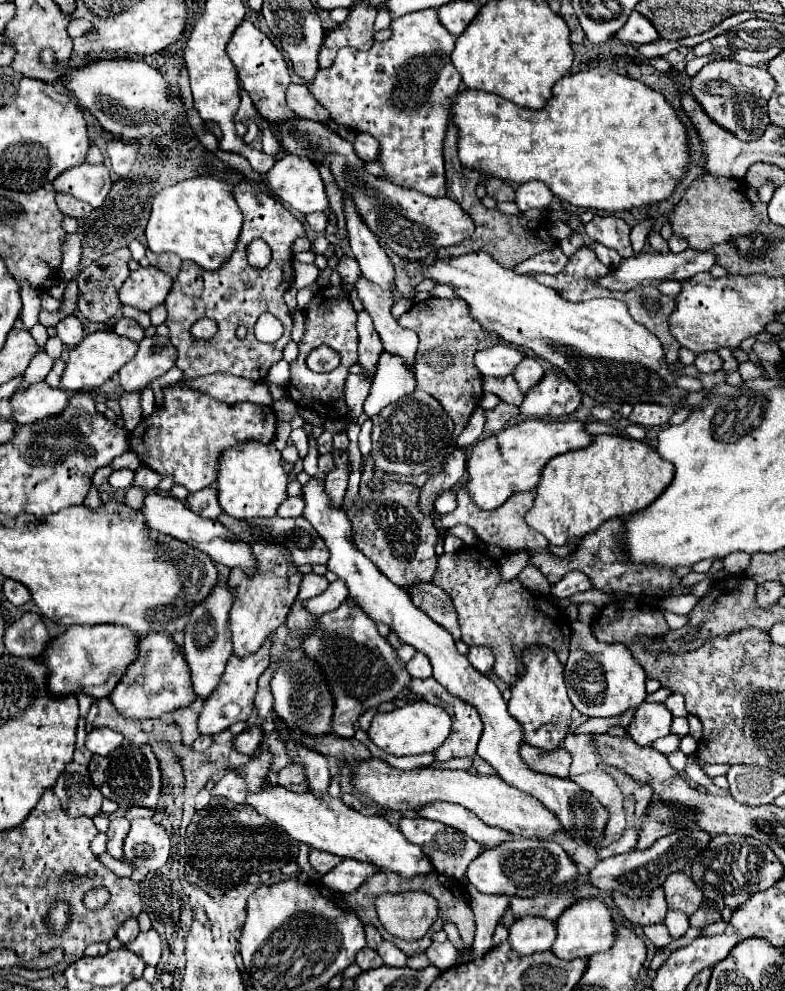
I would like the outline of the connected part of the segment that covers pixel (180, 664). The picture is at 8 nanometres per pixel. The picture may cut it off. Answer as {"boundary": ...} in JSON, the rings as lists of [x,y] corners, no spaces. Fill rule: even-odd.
{"boundary":[[[149,633],[139,641],[137,661],[127,669],[125,677],[111,691],[109,699],[113,705],[117,705],[121,715],[133,719],[155,719],[175,709],[189,707],[197,699],[185,655],[169,633]]]}

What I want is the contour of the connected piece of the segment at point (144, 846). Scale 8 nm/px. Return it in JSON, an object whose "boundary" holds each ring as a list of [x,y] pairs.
{"boundary":[[[131,819],[131,831],[125,839],[125,859],[143,871],[157,871],[169,859],[171,841],[159,823],[151,819]]]}

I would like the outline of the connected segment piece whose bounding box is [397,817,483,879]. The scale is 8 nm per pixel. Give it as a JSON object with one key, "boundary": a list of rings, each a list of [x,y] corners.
{"boundary":[[[401,817],[397,821],[397,825],[409,843],[419,845],[423,849],[423,853],[431,859],[437,873],[453,877],[453,879],[463,879],[465,867],[483,851],[481,843],[477,843],[471,837],[467,837],[465,833],[461,833],[453,827],[447,827],[443,823],[437,823],[437,821],[429,821],[429,819],[421,819],[421,817]]]}

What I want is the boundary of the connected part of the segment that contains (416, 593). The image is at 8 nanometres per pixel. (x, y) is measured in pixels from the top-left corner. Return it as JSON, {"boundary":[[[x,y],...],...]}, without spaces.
{"boundary":[[[431,581],[415,583],[413,587],[407,589],[407,593],[413,599],[413,603],[417,607],[421,607],[421,611],[425,611],[435,623],[441,623],[441,627],[445,627],[453,635],[455,641],[461,639],[457,613],[453,611],[453,603],[451,603],[449,595],[445,595],[445,591],[441,591],[441,587],[437,587]]]}

